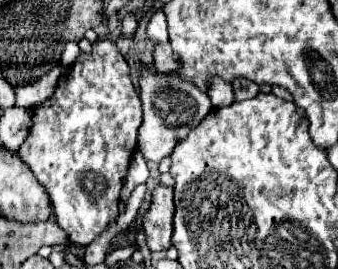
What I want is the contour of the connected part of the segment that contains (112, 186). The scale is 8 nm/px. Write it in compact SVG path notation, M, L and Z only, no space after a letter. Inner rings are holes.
M101 38L97 42L93 42L93 50L91 52L79 52L79 56L75 58L75 62L71 64L71 68L61 74L59 78L59 84L53 92L53 96L45 102L39 102L33 106L33 124L31 124L31 130L25 138L25 142L19 146L19 158L23 158L23 162L33 170L33 174L39 178L39 182L47 188L49 196L51 196L51 202L53 202L53 210L55 210L55 220L57 224L67 232L69 236L69 242L73 244L81 244L81 246L89 246L105 228L111 220L117 218L119 214L119 192L121 192L121 186L125 182L125 176L127 176L127 168L133 160L133 154L135 154L135 146L137 146L137 128L141 126L141 102L139 102L139 94L135 90L135 86L131 84L131 76L129 76L129 66L123 58L123 54L119 52L115 40L109 40L109 38Z

